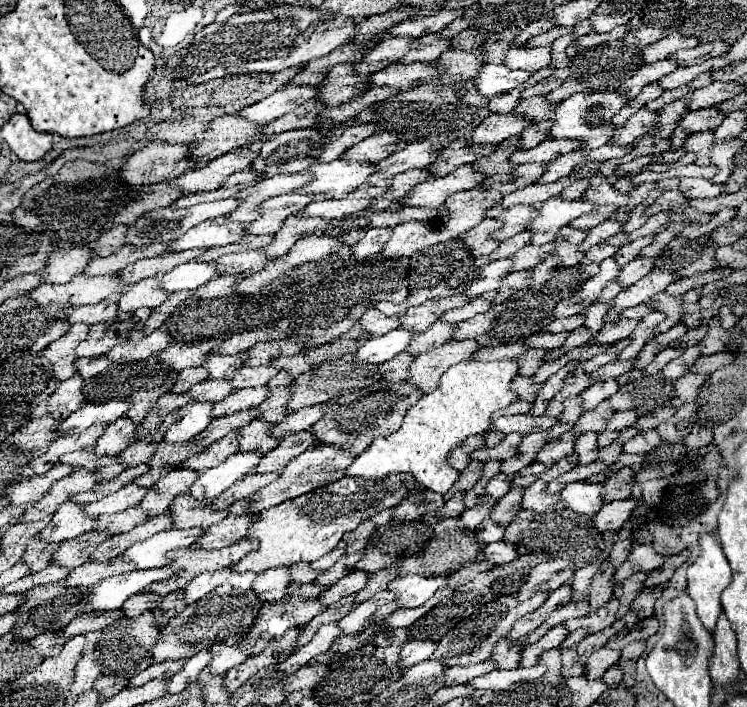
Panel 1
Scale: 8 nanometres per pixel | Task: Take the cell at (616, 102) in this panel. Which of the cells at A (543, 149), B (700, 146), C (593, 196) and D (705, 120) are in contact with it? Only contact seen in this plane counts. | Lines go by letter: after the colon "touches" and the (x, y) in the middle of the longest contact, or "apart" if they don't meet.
A: touches (565, 139)
B: apart
C: apart
D: apart

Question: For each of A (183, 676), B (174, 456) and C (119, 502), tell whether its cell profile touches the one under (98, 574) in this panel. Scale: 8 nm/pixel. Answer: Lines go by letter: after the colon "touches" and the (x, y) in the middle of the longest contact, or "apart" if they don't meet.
A: apart
B: apart
C: apart

